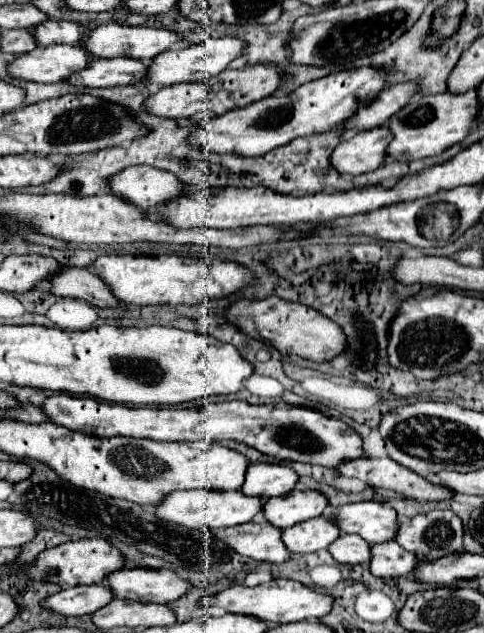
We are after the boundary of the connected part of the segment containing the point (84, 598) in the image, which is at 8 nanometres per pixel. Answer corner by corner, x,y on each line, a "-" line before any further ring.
105,583
101,585
77,585
69,589
61,589
59,593
49,595
41,601
41,607
53,611
63,617
81,617
91,615
93,611
101,609
103,603
109,603
113,593

